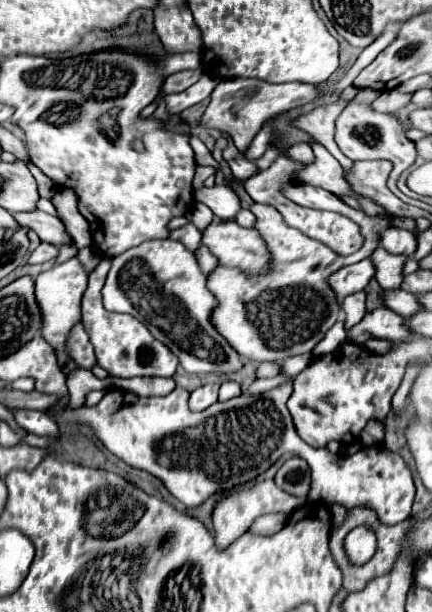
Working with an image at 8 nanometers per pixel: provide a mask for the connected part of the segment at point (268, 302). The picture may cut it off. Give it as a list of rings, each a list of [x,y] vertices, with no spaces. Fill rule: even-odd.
[[[287,185],[283,189],[283,195],[295,203],[301,203],[303,207],[311,209],[325,209],[333,213],[343,213],[343,217],[349,217],[355,221],[363,235],[363,247],[353,255],[337,255],[331,251],[325,243],[315,241],[307,235],[303,235],[299,229],[289,227],[281,213],[273,209],[271,205],[259,205],[253,203],[251,211],[257,217],[255,229],[263,237],[267,251],[271,255],[271,271],[263,275],[245,275],[241,269],[217,265],[209,277],[209,291],[215,295],[217,305],[211,313],[211,323],[215,325],[217,333],[221,337],[227,337],[229,345],[251,361],[283,361],[293,355],[311,353],[313,347],[325,337],[325,333],[335,325],[339,319],[341,305],[337,301],[335,291],[329,287],[327,279],[331,273],[339,271],[345,265],[357,263],[361,259],[367,259],[377,243],[379,235],[385,227],[391,223],[383,217],[367,217],[361,211],[351,209],[347,203],[343,203],[337,195],[311,185]]]

